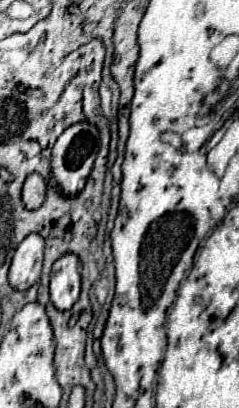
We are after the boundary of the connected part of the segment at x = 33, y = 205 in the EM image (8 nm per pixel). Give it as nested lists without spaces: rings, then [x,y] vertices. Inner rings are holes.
[[[30,174],[24,182],[24,188],[22,188],[22,202],[28,210],[36,210],[42,206],[44,202],[44,196],[46,196],[46,182],[40,174]]]

